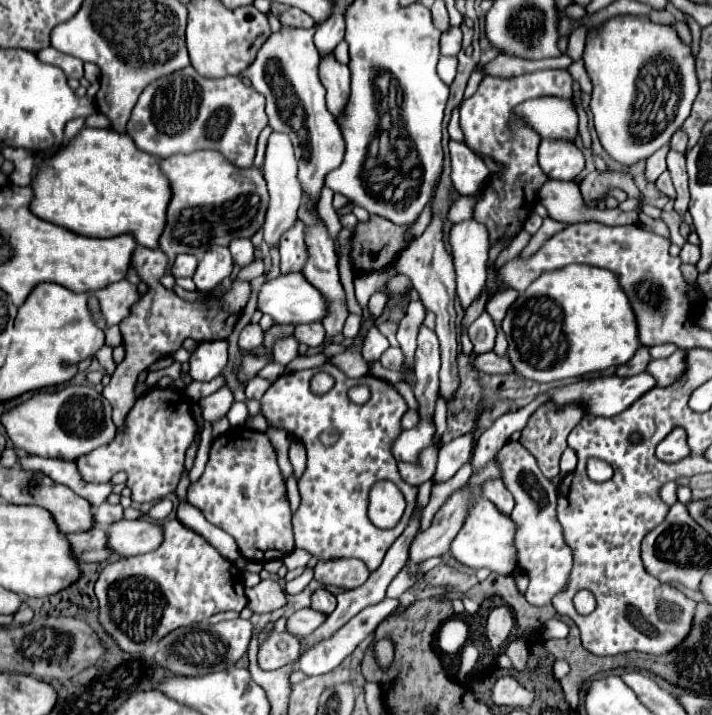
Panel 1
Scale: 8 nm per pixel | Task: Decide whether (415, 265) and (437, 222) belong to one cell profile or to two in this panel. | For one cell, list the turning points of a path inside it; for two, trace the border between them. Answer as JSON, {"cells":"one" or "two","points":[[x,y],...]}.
{"cells":"one","points":[[410,262]]}

